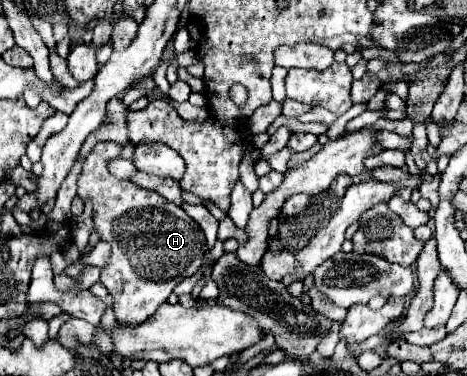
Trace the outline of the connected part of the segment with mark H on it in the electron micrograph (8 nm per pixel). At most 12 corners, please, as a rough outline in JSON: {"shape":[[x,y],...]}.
{"shape":[[123,144],[83,160],[77,196],[111,246],[101,282],[139,326],[203,262],[181,206],[109,174]]}

